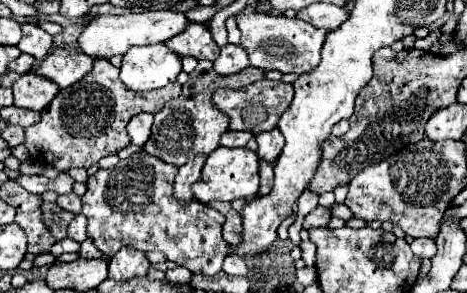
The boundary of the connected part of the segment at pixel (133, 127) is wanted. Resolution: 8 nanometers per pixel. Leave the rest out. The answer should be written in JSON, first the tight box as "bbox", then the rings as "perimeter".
{"bbox":[128,113,154,147],"perimeter":[[[138,113],[136,117],[130,119],[130,123],[128,123],[128,135],[130,135],[134,145],[142,147],[148,141],[152,121],[154,121],[154,115],[150,115],[150,113]]]}

